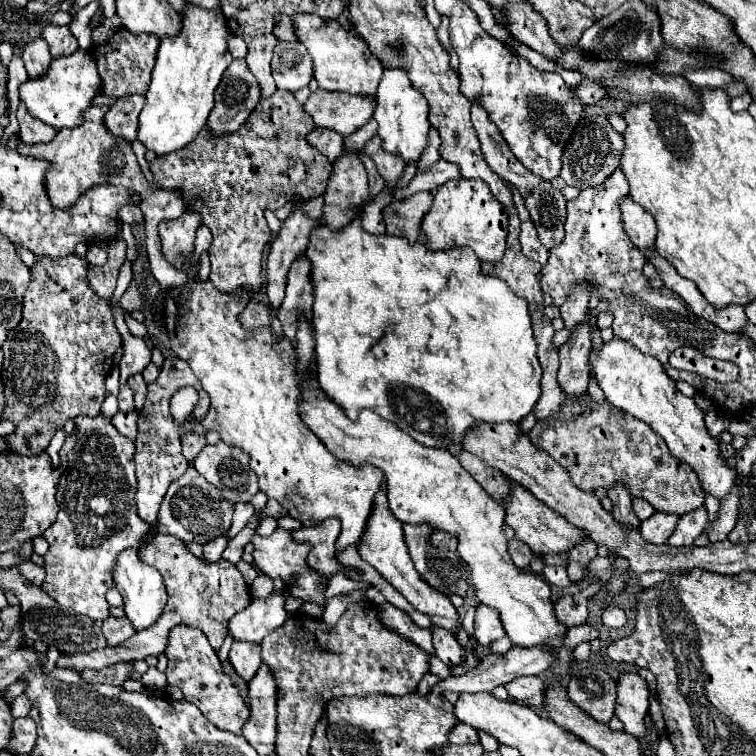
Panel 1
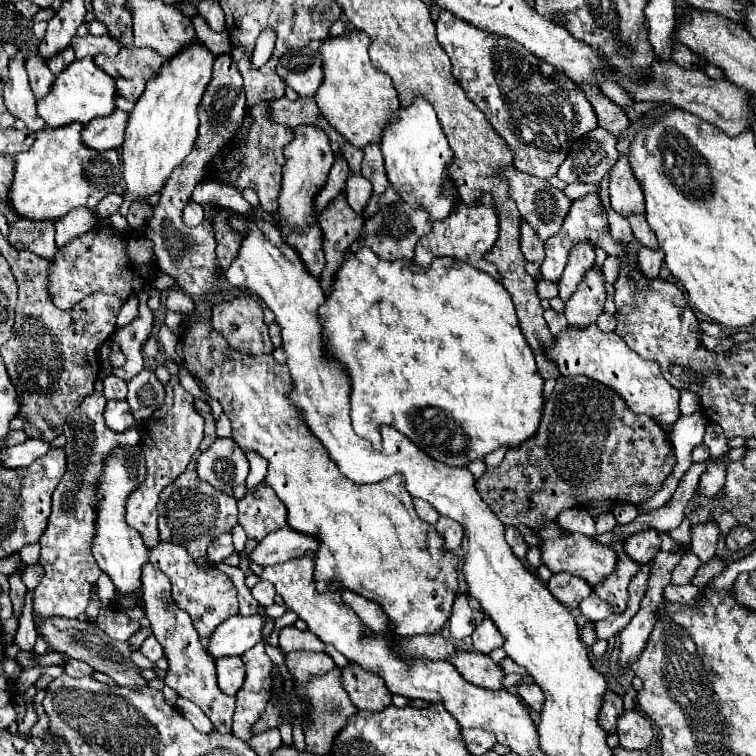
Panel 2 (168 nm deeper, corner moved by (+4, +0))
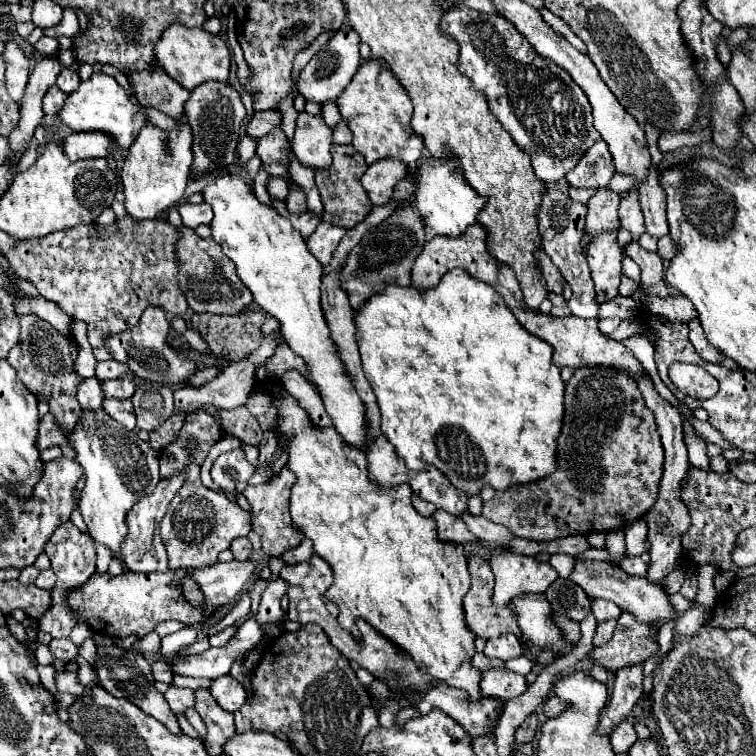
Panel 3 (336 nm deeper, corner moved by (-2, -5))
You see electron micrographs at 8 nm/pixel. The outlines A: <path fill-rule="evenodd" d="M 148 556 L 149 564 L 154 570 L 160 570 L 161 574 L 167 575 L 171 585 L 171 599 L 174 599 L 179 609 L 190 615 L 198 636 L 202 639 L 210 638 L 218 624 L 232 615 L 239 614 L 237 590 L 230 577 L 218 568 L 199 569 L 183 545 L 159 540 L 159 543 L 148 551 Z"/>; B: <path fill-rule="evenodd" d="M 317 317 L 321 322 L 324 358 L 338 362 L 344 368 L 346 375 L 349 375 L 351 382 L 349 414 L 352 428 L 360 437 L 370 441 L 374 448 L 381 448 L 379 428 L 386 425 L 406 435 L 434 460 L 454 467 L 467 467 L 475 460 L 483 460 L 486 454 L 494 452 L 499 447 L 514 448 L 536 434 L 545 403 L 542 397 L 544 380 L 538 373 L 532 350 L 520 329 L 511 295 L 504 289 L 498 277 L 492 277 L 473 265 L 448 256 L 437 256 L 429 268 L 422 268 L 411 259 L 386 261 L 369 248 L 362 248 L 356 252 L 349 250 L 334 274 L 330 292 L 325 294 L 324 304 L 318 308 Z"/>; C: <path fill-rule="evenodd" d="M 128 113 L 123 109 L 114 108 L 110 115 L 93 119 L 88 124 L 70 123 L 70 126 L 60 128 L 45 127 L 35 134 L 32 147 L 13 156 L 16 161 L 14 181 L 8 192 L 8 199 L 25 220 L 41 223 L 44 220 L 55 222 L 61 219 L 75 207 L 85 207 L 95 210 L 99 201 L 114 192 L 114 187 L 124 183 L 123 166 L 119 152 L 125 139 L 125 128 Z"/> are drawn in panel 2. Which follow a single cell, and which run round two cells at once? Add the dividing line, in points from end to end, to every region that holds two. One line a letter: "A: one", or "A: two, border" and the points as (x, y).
A: one
B: one
C: two, border (86, 124), (81, 131), (80, 138), (88, 146), (98, 150), (115, 148), (119, 151)

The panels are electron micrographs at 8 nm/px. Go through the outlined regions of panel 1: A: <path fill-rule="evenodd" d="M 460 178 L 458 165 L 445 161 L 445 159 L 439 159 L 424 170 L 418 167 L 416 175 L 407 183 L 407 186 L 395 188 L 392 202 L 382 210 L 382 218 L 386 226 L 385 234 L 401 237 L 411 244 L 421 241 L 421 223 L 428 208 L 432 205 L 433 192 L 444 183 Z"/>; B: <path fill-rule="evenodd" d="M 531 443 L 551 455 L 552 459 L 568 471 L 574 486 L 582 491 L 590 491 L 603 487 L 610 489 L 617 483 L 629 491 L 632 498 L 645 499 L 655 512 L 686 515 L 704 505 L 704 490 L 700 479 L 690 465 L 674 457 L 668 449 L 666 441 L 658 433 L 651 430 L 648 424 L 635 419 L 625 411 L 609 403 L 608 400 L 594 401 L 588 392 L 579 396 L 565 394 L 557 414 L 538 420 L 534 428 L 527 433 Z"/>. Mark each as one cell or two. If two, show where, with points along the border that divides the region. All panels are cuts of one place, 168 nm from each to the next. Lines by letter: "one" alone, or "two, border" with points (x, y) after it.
A: two, border (432, 192), (419, 190), (408, 198), (393, 200)
B: one

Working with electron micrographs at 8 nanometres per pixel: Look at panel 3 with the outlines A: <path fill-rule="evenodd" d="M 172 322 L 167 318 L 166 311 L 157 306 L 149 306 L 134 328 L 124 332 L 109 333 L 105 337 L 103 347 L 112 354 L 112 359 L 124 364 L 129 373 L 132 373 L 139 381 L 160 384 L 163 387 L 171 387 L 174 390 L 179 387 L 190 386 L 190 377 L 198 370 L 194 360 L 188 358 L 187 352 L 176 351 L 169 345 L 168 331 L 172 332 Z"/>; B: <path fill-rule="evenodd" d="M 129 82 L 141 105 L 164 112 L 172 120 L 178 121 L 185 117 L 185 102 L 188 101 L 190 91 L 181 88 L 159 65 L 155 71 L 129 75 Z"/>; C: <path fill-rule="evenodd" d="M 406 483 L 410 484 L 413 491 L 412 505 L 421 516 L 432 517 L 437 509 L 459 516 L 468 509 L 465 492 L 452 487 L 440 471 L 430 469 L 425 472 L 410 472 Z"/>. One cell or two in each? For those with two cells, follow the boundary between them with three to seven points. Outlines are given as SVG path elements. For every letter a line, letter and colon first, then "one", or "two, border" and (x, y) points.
A: one
B: one
C: two, border (413, 493), (415, 492), (437, 508)

